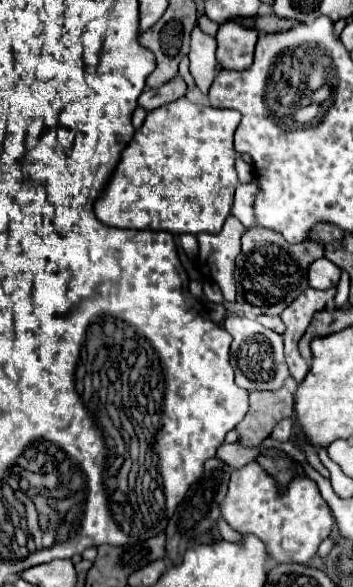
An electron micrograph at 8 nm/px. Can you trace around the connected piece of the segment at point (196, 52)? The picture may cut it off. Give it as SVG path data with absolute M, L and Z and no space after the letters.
M198 25L192 29L190 35L190 73L202 93L208 93L214 77L216 77L216 39L213 36L206 35Z

